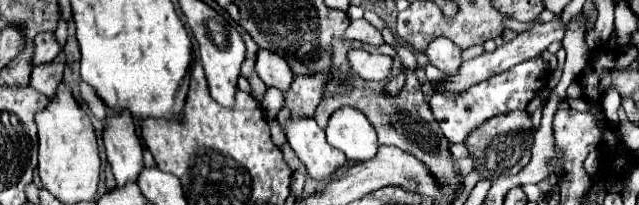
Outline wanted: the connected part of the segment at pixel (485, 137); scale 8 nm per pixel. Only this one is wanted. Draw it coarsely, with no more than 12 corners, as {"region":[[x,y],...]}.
{"region":[[530,114],[488,118],[464,144],[480,180],[516,174],[534,144]]}

